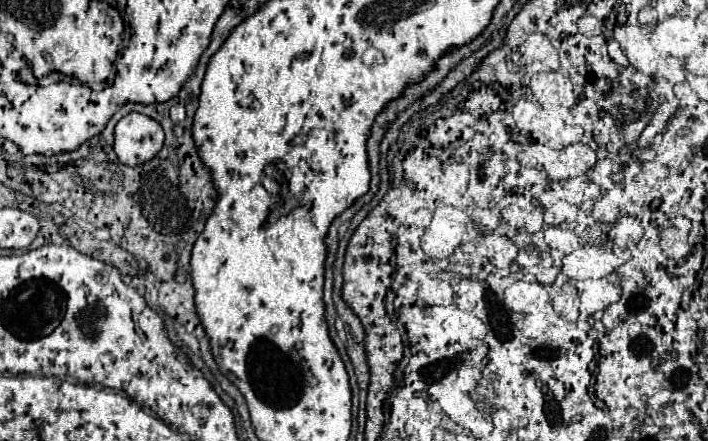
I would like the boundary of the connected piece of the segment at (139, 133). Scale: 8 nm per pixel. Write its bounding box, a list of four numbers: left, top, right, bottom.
[113,113,165,167]

